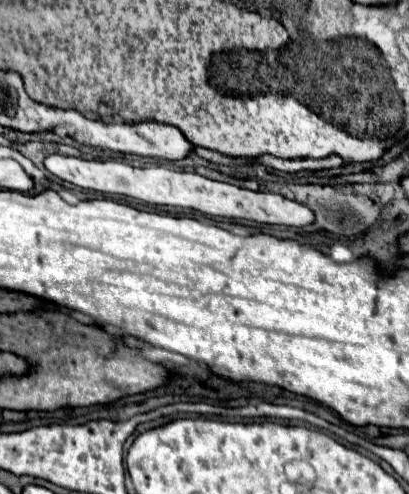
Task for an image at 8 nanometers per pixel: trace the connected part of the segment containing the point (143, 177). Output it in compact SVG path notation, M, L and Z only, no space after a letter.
M50 155L44 161L46 169L54 173L56 177L74 183L84 189L94 189L100 193L118 193L128 195L134 199L142 199L144 203L152 205L174 205L174 207L186 207L194 209L212 217L228 217L228 219L248 219L256 223L270 223L270 225L294 225L304 227L314 221L314 215L308 207L290 201L278 193L260 193L242 189L230 183L212 181L208 177L202 177L198 173L184 173L184 171L172 171L166 167L130 167L120 162L117 157L84 159L81 157L68 157L68 155Z

